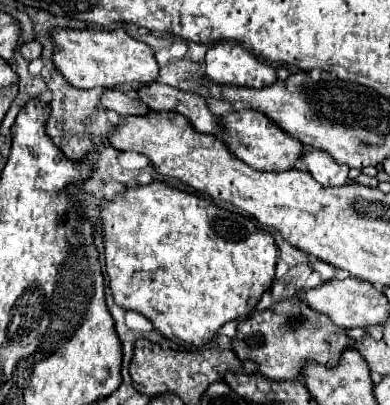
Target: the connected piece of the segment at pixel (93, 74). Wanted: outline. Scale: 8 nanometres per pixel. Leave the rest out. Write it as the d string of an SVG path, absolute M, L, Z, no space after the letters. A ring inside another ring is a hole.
M55 28L49 32L53 38L53 64L63 74L63 78L75 88L115 88L119 84L151 84L159 76L159 66L153 58L153 50L135 38L131 38L123 28L115 30L75 30L75 28Z

